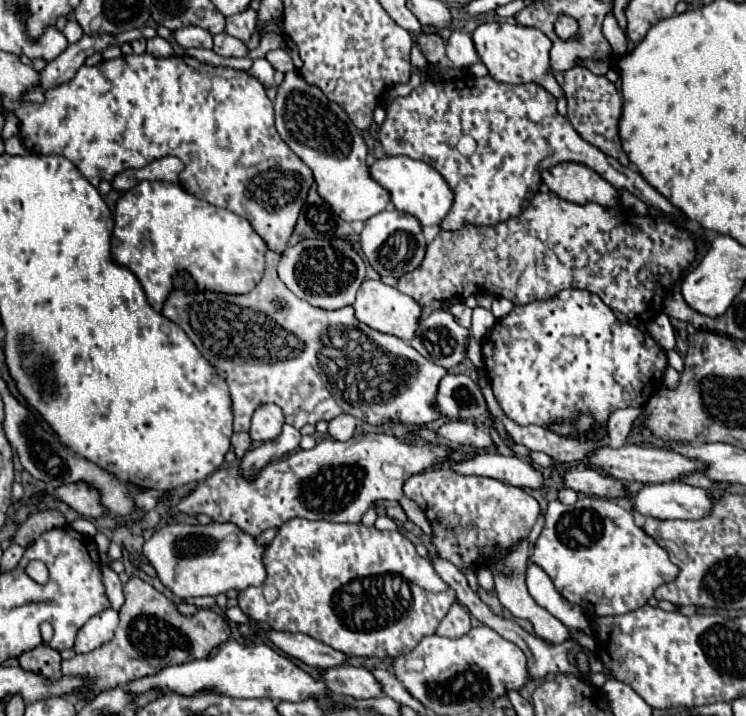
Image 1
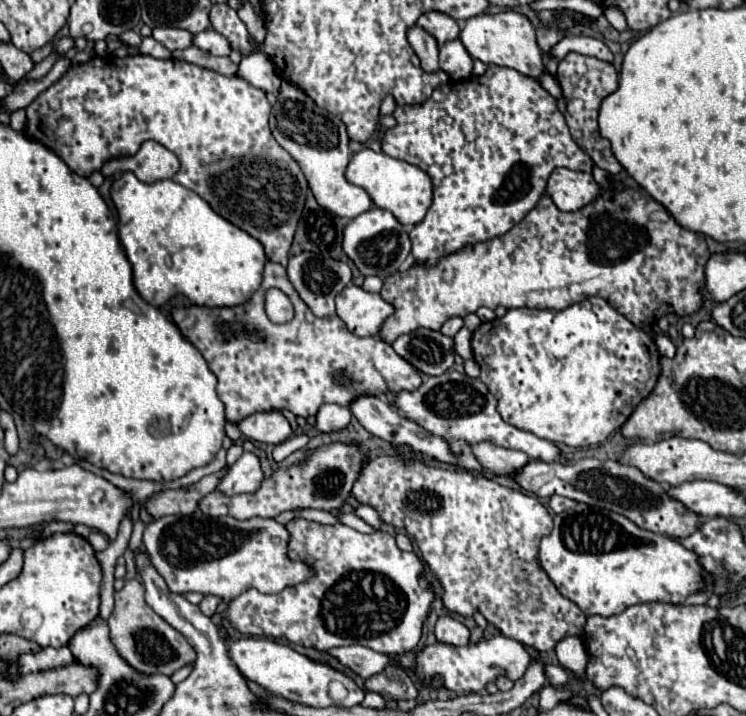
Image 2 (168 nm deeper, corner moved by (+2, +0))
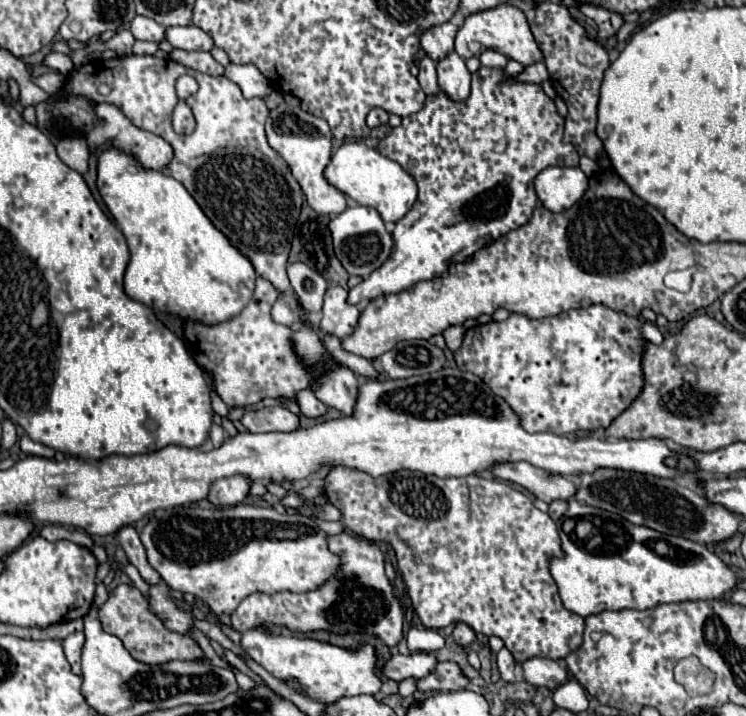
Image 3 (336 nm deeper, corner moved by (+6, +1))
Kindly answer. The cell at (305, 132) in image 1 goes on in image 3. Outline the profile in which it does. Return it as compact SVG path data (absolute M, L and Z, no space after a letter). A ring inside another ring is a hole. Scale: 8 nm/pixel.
M285 96L285 102L277 106L277 128L273 132L269 130L267 140L269 146L277 150L279 156L289 164L291 174L301 184L301 190L309 206L317 214L333 216L333 214L341 214L347 208L345 196L323 178L323 170L331 158L331 130L325 120L315 118L313 114L301 110L301 104L295 96Z

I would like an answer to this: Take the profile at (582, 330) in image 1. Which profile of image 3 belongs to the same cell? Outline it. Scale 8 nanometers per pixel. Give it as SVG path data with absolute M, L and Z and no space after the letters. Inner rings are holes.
M603 304L561 312L557 316L549 316L549 318L541 318L541 320L531 320L523 314L511 314L505 322L489 322L489 324L483 324L483 326L469 328L465 332L465 338L463 338L463 346L455 352L455 362L457 362L457 368L477 374L497 396L507 400L509 406L521 416L521 420L523 420L521 424L525 426L527 432L551 432L551 434L569 434L569 432L577 432L577 430L589 432L589 430L595 430L595 428L607 428L639 396L639 392L643 388L641 356L643 356L645 340L639 332L639 326L641 326L639 318L627 316L625 312L617 312L617 310L607 308Z

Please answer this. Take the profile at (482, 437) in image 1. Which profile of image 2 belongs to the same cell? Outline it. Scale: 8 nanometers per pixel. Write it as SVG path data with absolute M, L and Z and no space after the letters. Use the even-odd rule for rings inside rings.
M481 441L477 445L469 445L473 455L487 467L489 473L499 473L499 475L509 475L523 467L529 457L521 451L511 451L511 449L501 449L499 445L493 445L489 441Z

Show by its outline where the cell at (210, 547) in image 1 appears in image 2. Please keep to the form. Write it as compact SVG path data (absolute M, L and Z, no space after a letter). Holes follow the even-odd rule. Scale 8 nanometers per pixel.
M203 513L161 517L149 523L143 535L151 565L173 593L197 591L203 595L217 595L227 603L249 587L261 593L279 593L311 577L311 569L305 563L289 561L287 541L289 533L285 525L279 525L275 519L213 519Z

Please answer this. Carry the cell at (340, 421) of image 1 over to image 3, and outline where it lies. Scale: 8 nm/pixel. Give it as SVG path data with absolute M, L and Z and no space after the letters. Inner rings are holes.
M301 390L301 392L297 392L295 400L297 400L301 412L303 412L305 416L309 416L309 418L317 418L317 416L323 416L323 414L327 412L327 406L325 406L321 400L317 400L311 390Z

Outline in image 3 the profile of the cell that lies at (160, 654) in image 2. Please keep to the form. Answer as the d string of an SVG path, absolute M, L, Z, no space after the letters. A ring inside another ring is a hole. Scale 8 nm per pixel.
M121 584L117 586L111 594L109 600L99 608L99 620L103 624L103 628L109 634L115 634L123 646L129 650L129 654L143 662L143 664L165 664L171 660L201 660L205 658L203 650L199 648L199 644L185 634L179 632L169 632L163 624L161 618L153 616L153 612L149 612L149 604L145 604L145 596L129 584Z

